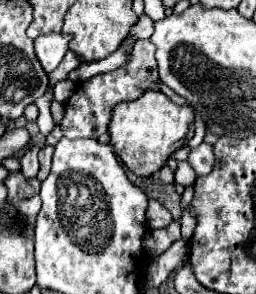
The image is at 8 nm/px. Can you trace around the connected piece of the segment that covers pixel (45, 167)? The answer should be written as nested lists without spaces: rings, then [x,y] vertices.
[[[44,146],[44,148],[40,150],[40,172],[38,172],[38,176],[36,176],[38,180],[44,180],[44,176],[48,176],[48,172],[50,172],[52,152],[54,152],[52,146]]]

